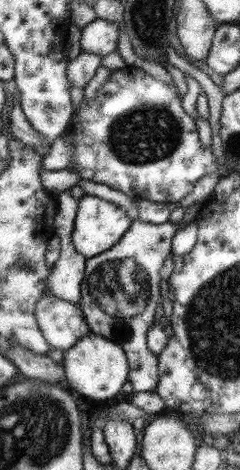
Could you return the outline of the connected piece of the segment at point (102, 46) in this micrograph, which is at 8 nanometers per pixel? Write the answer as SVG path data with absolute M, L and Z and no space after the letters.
M96 18L82 28L79 45L82 53L105 57L116 50L119 39L119 23Z

